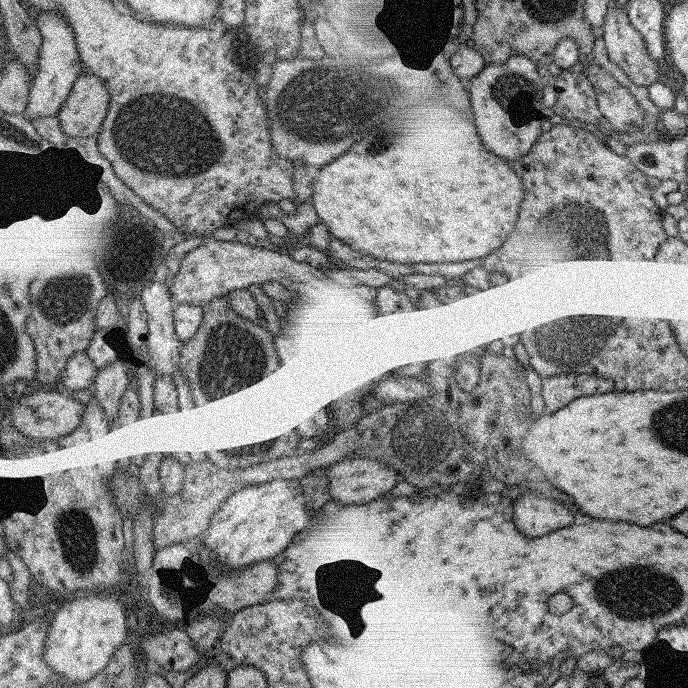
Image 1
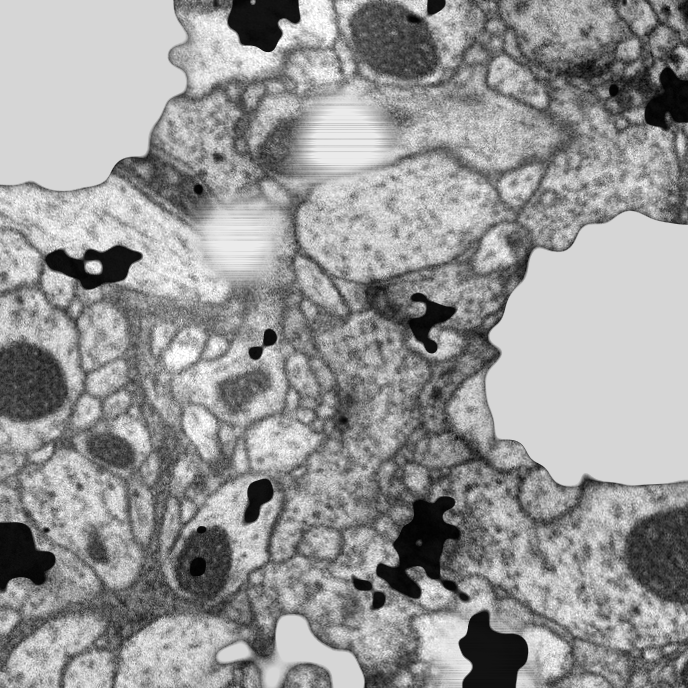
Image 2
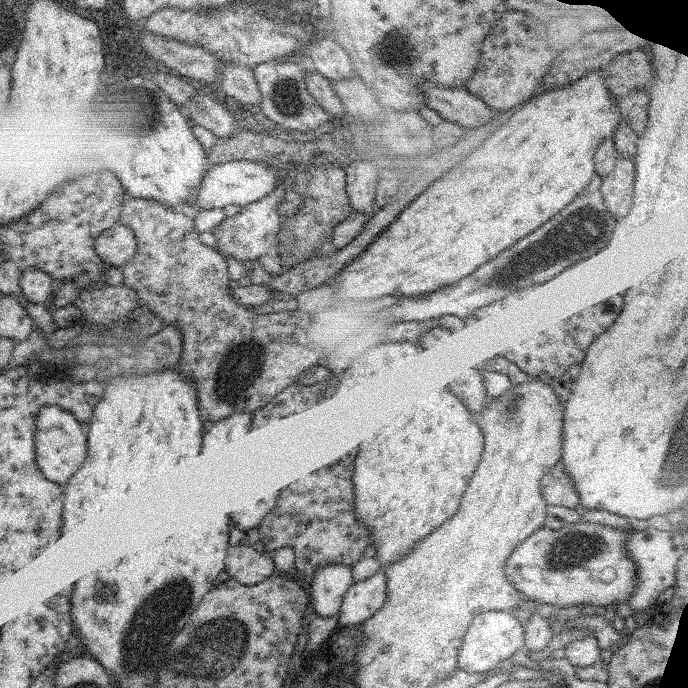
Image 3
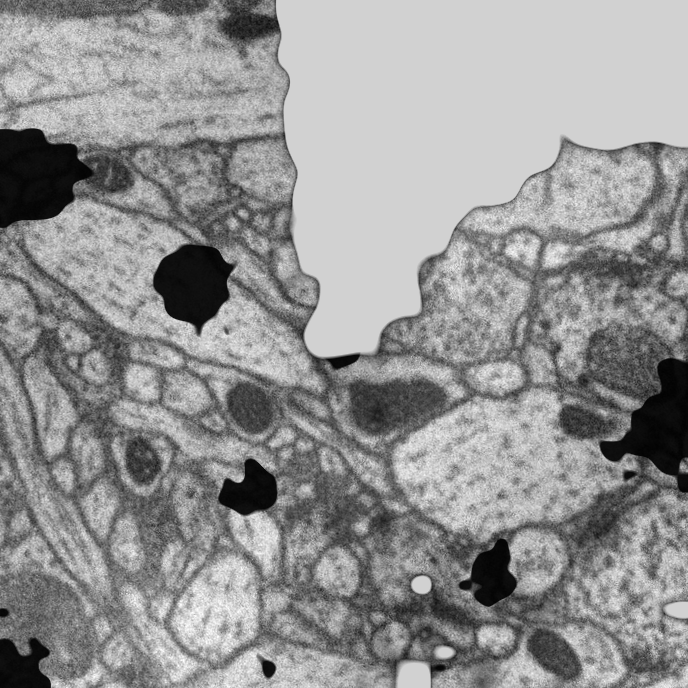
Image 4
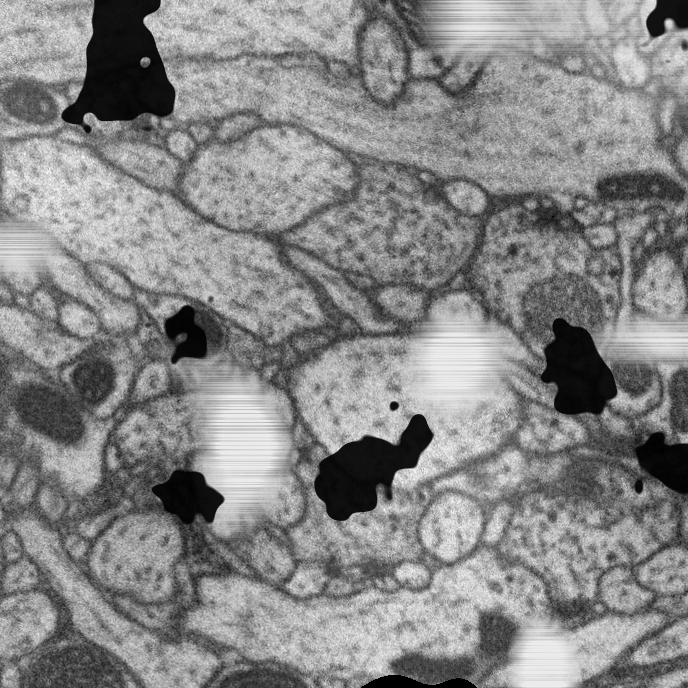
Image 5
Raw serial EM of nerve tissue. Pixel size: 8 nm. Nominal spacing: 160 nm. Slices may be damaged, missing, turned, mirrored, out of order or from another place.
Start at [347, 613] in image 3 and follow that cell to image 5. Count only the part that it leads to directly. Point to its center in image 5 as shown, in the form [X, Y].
[469, 198]

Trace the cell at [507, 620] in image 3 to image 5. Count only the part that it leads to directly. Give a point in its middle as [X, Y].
[459, 77]

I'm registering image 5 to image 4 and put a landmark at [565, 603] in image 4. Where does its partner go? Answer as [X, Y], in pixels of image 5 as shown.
[486, 557]

